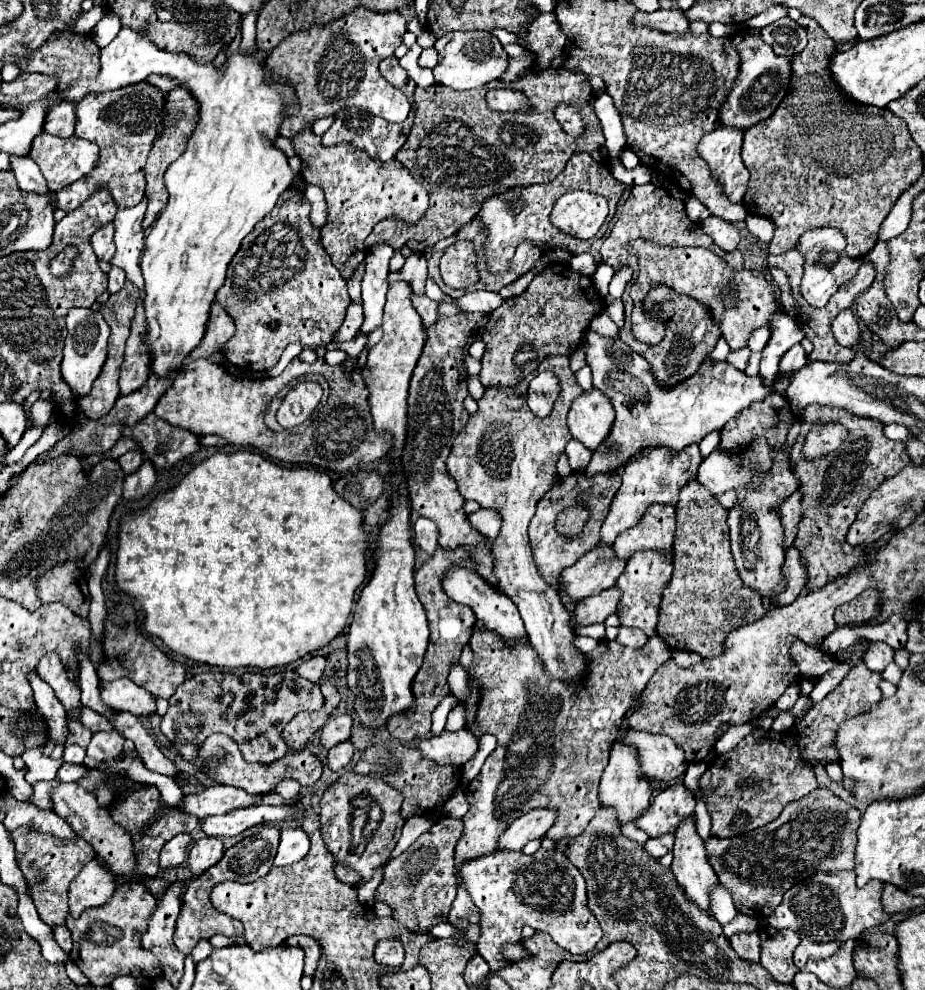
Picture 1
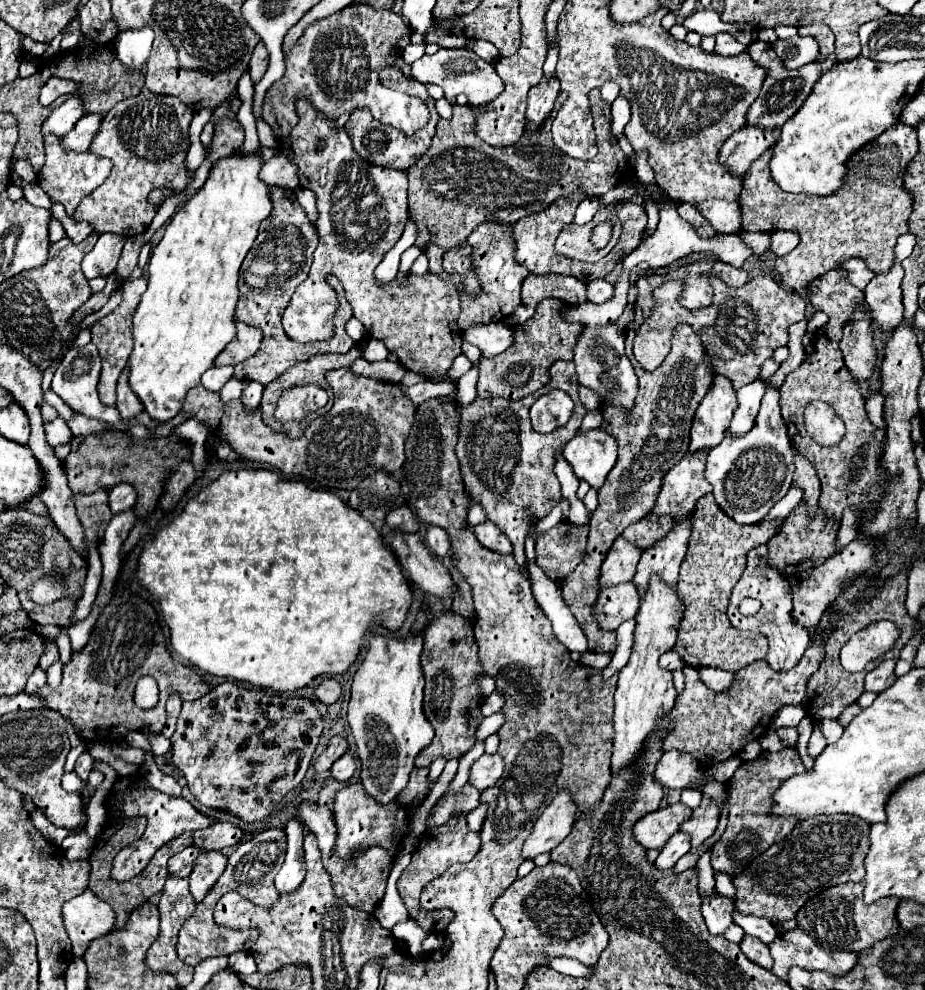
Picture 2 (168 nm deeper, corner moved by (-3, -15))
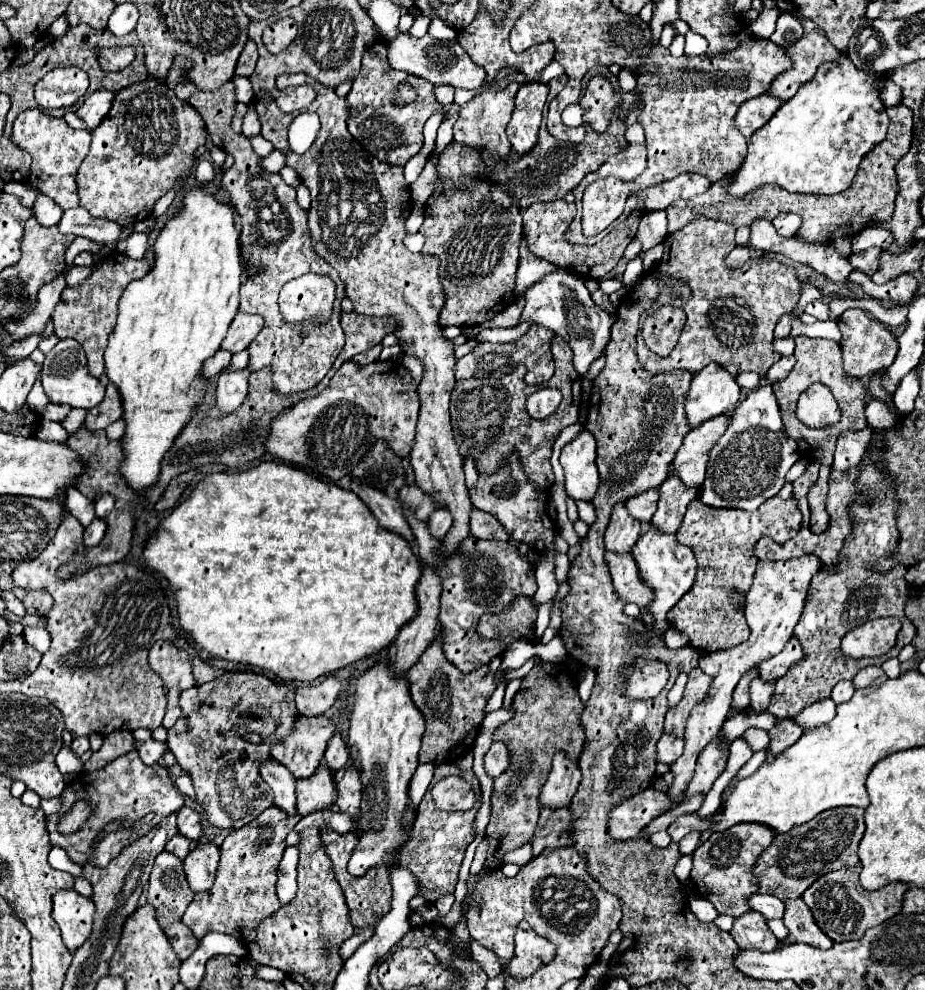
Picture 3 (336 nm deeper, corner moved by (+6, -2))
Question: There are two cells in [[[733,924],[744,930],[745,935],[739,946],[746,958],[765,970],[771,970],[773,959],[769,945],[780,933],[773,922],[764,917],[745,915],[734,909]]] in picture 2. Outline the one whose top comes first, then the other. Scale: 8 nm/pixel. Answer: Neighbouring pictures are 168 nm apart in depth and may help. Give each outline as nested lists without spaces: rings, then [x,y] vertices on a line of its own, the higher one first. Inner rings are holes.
[[[735,909],[733,911],[733,924],[740,926],[745,935],[755,936],[766,945],[770,945],[780,933],[770,920],[764,917],[745,915]]]
[[[744,935],[739,946],[746,958],[751,960],[753,964],[758,964],[765,970],[771,970],[773,959],[769,952],[769,945],[766,945],[759,938],[755,938],[755,936]]]

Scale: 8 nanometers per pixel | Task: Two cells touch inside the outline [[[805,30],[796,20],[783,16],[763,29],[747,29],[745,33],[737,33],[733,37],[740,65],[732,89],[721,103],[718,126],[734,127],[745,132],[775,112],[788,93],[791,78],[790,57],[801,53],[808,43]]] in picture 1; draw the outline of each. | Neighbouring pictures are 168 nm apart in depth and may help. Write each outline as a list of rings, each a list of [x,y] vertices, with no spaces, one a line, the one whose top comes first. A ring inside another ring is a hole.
[[[783,16],[760,29],[760,35],[767,45],[771,45],[775,54],[790,58],[805,49],[808,43],[805,30],[796,20]]]
[[[747,29],[745,33],[737,33],[733,37],[740,57],[738,74],[733,81],[732,89],[721,103],[718,126],[734,127],[746,131],[771,116],[783,97],[788,93],[791,78],[790,58],[775,54],[771,45],[767,45],[761,38],[760,30]]]

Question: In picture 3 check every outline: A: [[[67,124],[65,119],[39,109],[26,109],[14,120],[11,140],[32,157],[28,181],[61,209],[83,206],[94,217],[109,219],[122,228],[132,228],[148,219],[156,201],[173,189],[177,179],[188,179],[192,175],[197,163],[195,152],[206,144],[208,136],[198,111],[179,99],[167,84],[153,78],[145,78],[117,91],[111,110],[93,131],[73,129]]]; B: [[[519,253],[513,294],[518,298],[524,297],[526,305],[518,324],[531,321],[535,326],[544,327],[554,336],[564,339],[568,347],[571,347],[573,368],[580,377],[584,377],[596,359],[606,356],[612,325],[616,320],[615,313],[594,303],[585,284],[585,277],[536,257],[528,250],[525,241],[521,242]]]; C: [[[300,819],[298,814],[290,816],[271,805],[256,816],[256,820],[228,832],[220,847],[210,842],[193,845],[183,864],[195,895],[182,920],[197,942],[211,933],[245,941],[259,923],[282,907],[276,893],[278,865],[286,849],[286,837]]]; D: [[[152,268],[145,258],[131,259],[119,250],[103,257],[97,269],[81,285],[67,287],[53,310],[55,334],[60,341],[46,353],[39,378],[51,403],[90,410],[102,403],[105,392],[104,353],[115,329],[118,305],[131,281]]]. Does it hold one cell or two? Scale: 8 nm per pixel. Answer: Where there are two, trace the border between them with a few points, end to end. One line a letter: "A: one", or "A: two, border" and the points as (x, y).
A: two, border (91, 132), (89, 149), (75, 175), (79, 205)
B: two, border (559, 270), (545, 274), (524, 293), (524, 296)
C: two, border (219, 847), (219, 858), (212, 884), (207, 890), (202, 890), (195, 894)
D: two, border (60, 338), (74, 338), (84, 351), (88, 371), (93, 376), (102, 380)

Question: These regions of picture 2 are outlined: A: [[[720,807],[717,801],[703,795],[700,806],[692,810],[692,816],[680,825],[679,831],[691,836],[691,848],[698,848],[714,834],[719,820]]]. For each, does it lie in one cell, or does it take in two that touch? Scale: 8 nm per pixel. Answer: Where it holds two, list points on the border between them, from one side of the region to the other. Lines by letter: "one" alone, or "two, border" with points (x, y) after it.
A: one

